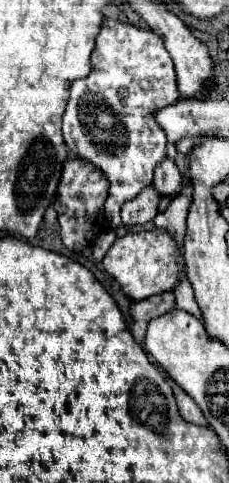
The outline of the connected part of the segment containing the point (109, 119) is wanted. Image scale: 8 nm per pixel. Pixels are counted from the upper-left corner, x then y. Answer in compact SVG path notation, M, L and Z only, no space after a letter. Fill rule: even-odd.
M115 19L103 21L93 55L91 55L91 65L93 65L91 73L85 79L73 81L71 85L71 97L63 115L63 139L69 147L71 157L81 161L85 159L85 163L91 163L107 177L109 195L105 201L105 217L113 229L119 229L123 225L123 223L117 223L121 205L133 199L143 187L151 185L155 167L167 157L165 153L167 137L165 137L165 131L157 127L157 121L153 121L153 113L179 99L177 77L175 77L173 61L167 49L163 47L161 37L157 37L149 29L139 29Z

